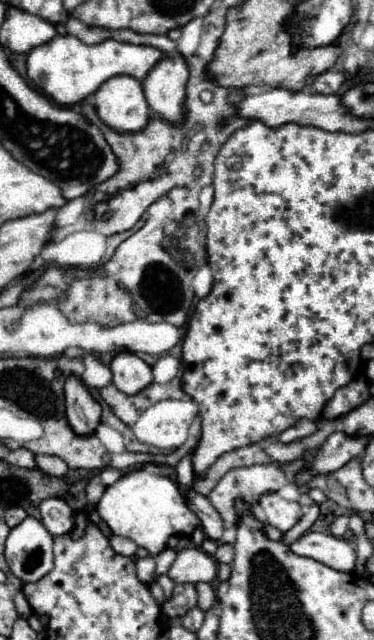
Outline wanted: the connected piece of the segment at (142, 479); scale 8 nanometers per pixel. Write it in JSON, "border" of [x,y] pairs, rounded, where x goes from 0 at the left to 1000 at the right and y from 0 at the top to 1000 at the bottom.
{"border":[[[393,725],[337,738],[310,756],[289,759],[262,784],[262,803],[289,819],[299,834],[337,838],[369,853],[390,856],[406,869],[422,869],[433,859],[444,859],[444,847],[455,838],[513,834],[513,828],[535,816],[481,775],[471,753],[439,742],[428,731],[406,727],[412,725]]]}

